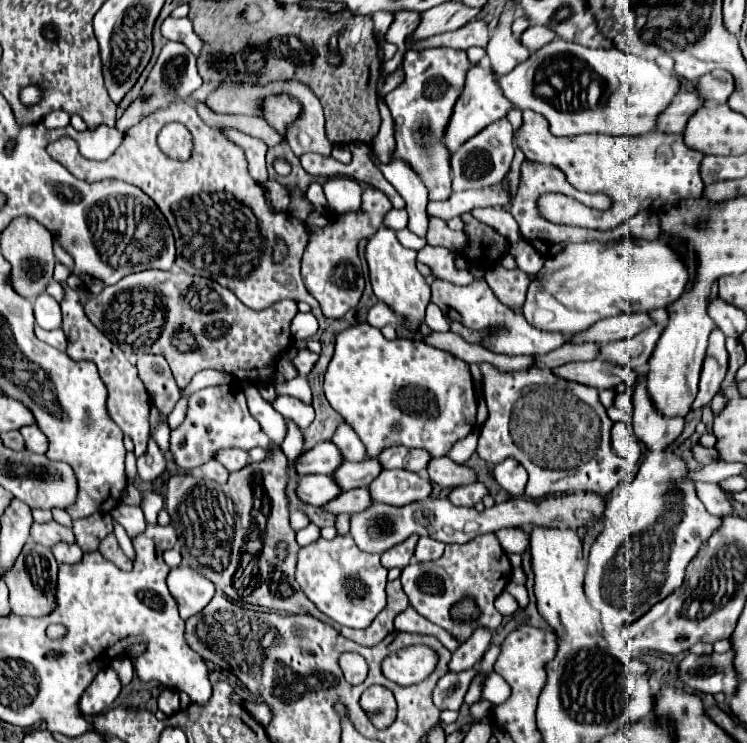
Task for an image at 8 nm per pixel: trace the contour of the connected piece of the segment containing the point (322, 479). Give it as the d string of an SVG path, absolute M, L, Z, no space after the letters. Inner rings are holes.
M324 474L302 476L296 486L296 496L302 502L308 502L312 506L324 506L338 494L340 494L340 488L336 486L336 482Z

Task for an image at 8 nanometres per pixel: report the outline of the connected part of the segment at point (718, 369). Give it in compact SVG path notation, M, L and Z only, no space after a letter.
M714 330L710 334L708 352L706 352L704 366L702 366L700 392L692 404L692 410L704 408L714 398L714 394L720 390L724 382L726 372L728 372L728 352L724 348L724 334L720 330Z

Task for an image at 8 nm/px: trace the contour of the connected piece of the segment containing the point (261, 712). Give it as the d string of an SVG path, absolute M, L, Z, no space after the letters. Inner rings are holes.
M244 700L244 708L252 714L252 718L260 724L260 726L268 726L268 722L272 720L272 710L270 710L270 706L268 704L264 704L264 702L246 702Z

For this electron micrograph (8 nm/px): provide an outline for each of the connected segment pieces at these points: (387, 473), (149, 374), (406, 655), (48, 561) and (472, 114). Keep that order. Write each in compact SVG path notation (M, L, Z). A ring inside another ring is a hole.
M382 470L370 486L370 498L374 502L386 502L394 506L404 506L416 500L430 498L430 480L426 476L406 472L406 470Z
M144 354L138 358L138 374L146 386L152 406L158 408L162 418L168 418L176 402L180 400L180 388L176 386L168 362L162 356Z
M426 646L400 650L384 660L384 674L400 686L422 682L436 666L436 654Z
M28 540L24 550L16 558L16 562L12 564L12 568L8 568L8 574L4 574L4 582L8 584L8 590L10 590L12 612L18 616L44 616L44 614L48 614L56 606L56 602L54 602L56 574L58 574L58 562L52 556L52 550Z
M476 64L468 72L466 88L464 88L462 96L458 98L458 102L454 106L454 112L452 112L452 118L450 118L450 122L446 126L446 132L444 132L444 144L446 144L448 152L456 152L468 138L472 138L474 134L478 134L482 128L486 128L488 124L492 124L494 120L506 116L510 108L512 108L512 104L500 92L492 70L486 68L486 66L482 66L482 64Z

